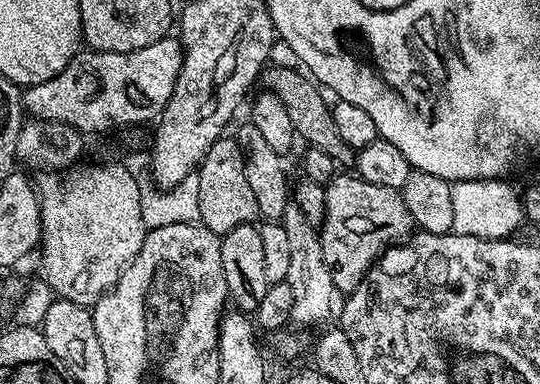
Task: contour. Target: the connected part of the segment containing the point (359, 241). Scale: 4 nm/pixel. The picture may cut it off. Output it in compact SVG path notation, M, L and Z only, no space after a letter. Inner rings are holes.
M337 175L325 186L327 190L325 217L319 229L319 243L325 259L325 267L329 267L331 282L335 284L336 290L343 295L352 293L359 286L361 279L371 270L371 266L378 261L386 249L408 240L413 233L413 222L409 215L409 207L405 207L405 199L400 190L362 181L358 175L350 176Z

